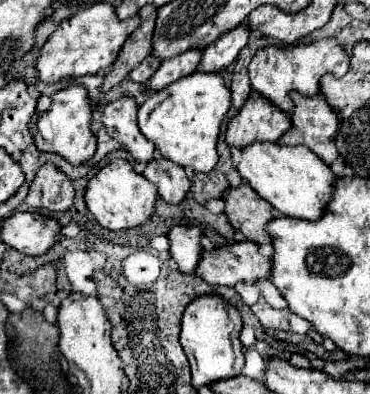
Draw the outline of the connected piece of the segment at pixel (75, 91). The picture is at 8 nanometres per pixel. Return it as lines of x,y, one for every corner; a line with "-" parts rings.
70,83
68,87
56,91
52,95
52,107
40,115
36,123
34,143
40,151
50,151
66,157
70,163
80,165
88,161
96,151
96,135
90,129
92,125
92,101
88,91
82,85

